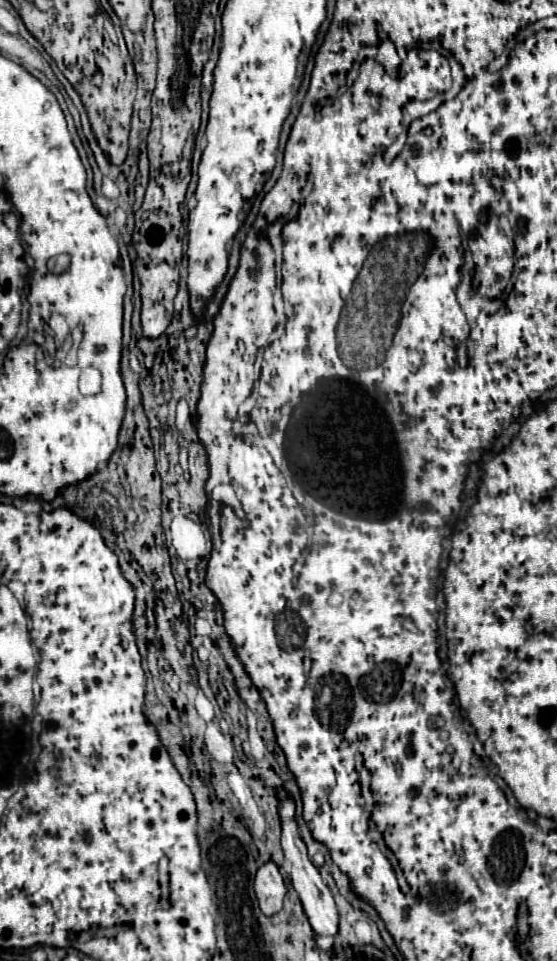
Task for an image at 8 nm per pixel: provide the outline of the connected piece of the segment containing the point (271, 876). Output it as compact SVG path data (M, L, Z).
M272 861L264 863L258 869L256 879L254 879L254 891L256 891L258 903L260 903L260 911L264 915L268 915L268 917L276 915L282 909L286 885L284 885L284 879L282 879L278 867Z

